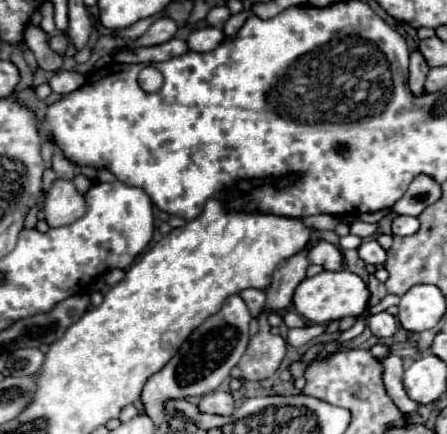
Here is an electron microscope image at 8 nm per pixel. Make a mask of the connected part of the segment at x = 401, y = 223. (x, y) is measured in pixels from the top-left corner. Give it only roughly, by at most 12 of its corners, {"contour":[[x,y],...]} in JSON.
{"contour":[[395,216],[391,228],[395,236],[411,236],[419,230],[413,216]]}

